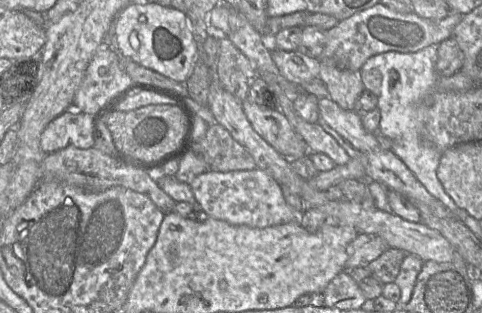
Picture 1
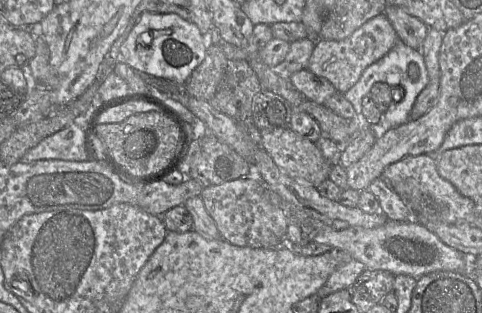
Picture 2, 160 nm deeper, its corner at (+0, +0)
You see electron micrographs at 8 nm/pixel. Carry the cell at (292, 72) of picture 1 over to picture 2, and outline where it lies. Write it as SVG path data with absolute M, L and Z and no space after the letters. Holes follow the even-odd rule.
M308 68L289 75L289 81L305 98L324 104L337 91L326 78L312 73Z

